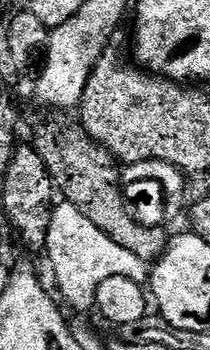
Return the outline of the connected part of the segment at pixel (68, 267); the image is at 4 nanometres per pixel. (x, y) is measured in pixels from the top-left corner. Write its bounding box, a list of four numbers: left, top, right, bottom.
[46,202,150,311]

